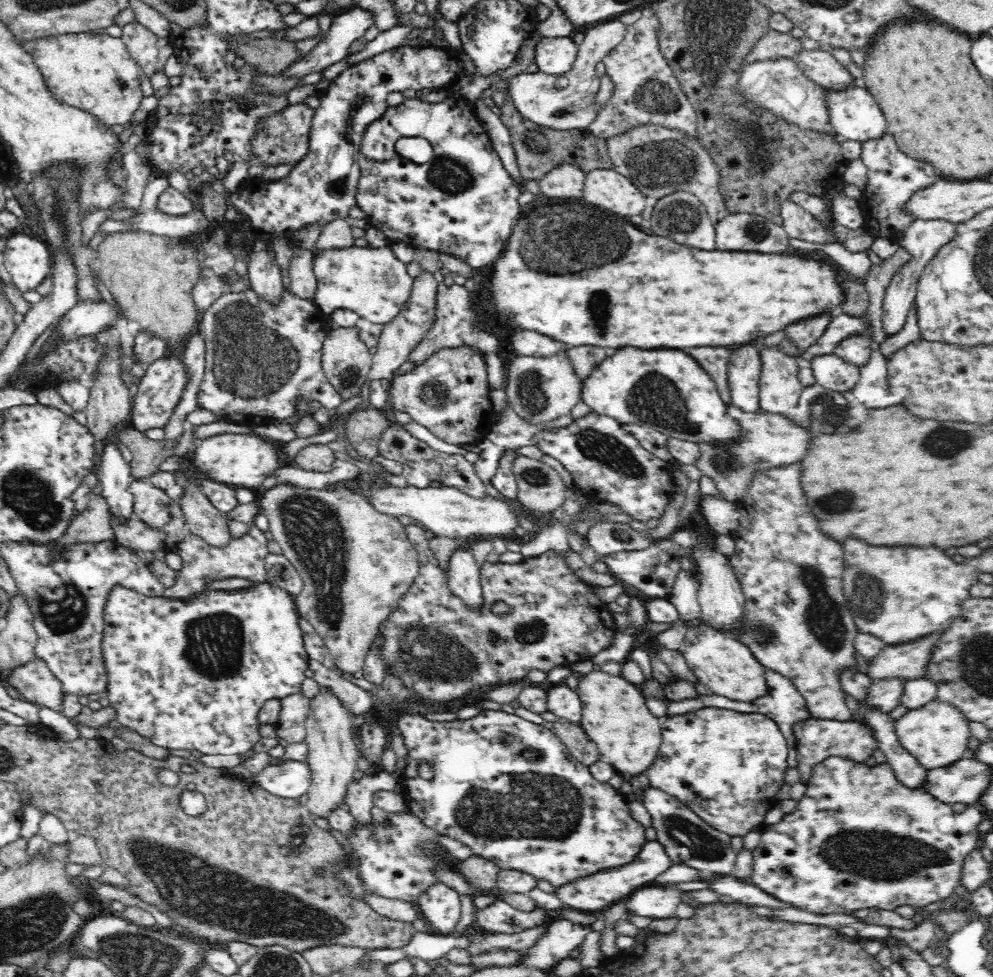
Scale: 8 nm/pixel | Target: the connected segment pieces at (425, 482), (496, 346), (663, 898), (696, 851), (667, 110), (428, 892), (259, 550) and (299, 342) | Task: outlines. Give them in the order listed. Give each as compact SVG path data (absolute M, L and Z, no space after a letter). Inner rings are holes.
M395 422L386 429L378 442L379 454L394 459L403 464L402 475L406 478L408 484L418 488L443 487L452 485L462 492L470 493L477 497L485 495L486 492L480 480L474 472L473 464L460 454L447 454L433 450L427 443L415 438L402 426L402 423Z
M440 283L438 286L438 296L436 298L435 324L426 338L416 346L416 350L410 354L408 360L415 365L420 364L427 356L436 352L439 348L452 348L461 344L470 345L485 354L503 354L505 345L500 346L500 340L493 334L486 333L480 329L478 321L475 320L477 314L471 308L470 292L466 288L456 283L446 286Z
M647 885L636 889L628 896L630 900L624 904L630 916L664 920L676 916L676 908L680 904L677 889L666 886Z
M647 787L641 790L639 800L652 817L652 827L656 830L657 839L664 844L664 849L672 862L683 863L702 874L729 873L735 868L737 855L736 850L732 848L733 836L710 826L681 800L657 788Z
M652 5L641 8L641 15L634 24L627 26L620 44L602 60L606 66L606 74L614 82L615 90L610 100L601 108L597 120L588 126L588 130L596 137L607 139L642 124L678 128L692 137L696 136L697 113L682 91L673 68L661 52L658 30L660 19L656 15L656 9Z
M434 881L418 898L421 918L424 918L434 934L448 935L454 932L460 919L460 894L448 884Z
M250 523L248 532L240 538L233 538L233 542L225 548L216 549L202 541L194 534L185 534L183 540L176 546L182 557L183 566L177 572L177 578L171 588L164 589L162 597L166 599L186 599L206 589L208 581L224 580L224 578L242 578L250 582L261 583L267 580L265 560L268 557L268 539L265 532Z
M250 286L246 290L241 289L241 292L232 292L230 290L228 293L220 295L208 305L208 308L202 313L201 322L198 324L198 330L204 334L206 360L203 377L199 382L199 389L195 396L195 406L211 412L214 416L219 416L220 419L233 423L248 423L253 421L279 422L283 419L293 417L298 413L298 402L309 402L311 400L320 402L330 412L334 411L344 400L332 388L321 367L323 346L326 337L329 335L327 328L325 328L325 315L318 308L318 305L314 304L312 299L299 297L290 290L282 292L282 296L275 303L271 303L268 299L264 299L264 297L258 295L258 292L254 291Z

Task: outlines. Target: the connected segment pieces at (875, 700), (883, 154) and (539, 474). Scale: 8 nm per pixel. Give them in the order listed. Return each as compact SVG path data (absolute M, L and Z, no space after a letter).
M904 676L882 677L873 680L866 701L870 705L876 706L876 709L880 709L880 711L890 712L901 703L906 681Z
M884 133L876 140L862 143L862 162L867 166L868 181L862 190L861 201L857 203L863 218L865 232L870 232L873 240L889 240L899 244L899 237L916 218L908 211L912 196L930 186L939 179L940 173L934 170L930 162L920 162L902 152L890 133Z
M518 456L513 462L518 501L526 507L548 514L564 502L566 484L562 476L544 461Z

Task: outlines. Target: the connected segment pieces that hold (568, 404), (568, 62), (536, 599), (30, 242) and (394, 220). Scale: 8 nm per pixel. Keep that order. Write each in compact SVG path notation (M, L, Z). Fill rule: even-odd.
M568 347L550 356L510 356L507 360L507 383L504 388L510 406L518 416L532 422L560 419L581 400L583 382L572 365Z
M572 35L544 37L537 47L535 64L541 72L560 75L571 70L578 54L579 46L574 44Z
M419 524L409 525L405 529L409 540L412 542L414 548L417 549L420 567L409 590L402 598L402 601L400 601L397 612L390 615L390 618L384 623L381 623L379 634L384 637L384 643L382 644L380 654L384 656L386 665L390 665L388 669L391 669L393 674L399 676L402 680L404 689L412 692L416 698L424 701L434 701L435 703L445 703L469 694L474 690L478 690L478 688L482 686L490 686L492 684L508 686L508 684L526 680L528 672L532 669L543 671L546 674L557 667L565 668L569 671L572 664L590 661L592 656L611 646L614 640L614 634L618 631L612 612L606 607L606 603L601 596L595 592L596 586L584 582L582 578L576 577L576 572L570 568L570 564L568 564L568 560L566 560L566 556L564 556L562 552L557 552L556 550L544 552L544 554L540 556L528 557L525 562L520 562L519 564L503 564L501 562L499 562L499 564L491 564L487 561L484 562L480 568L483 598L485 602L483 610L480 613L476 613L476 611L470 611L468 607L464 606L464 603L462 603L458 597L452 595L452 592L448 589L446 574L442 573L442 570L438 567L434 549L428 547L429 540L426 537L427 529ZM496 602L504 602L504 604L508 606L506 616L500 616L500 614L494 614L494 612L492 612Z
M13 232L6 237L4 264L14 283L22 292L35 290L51 274L51 256L48 246L26 234Z
M446 97L442 102L426 103L420 98L404 99L403 102L396 107L388 106L384 116L378 120L374 120L372 124L368 124L363 134L361 143L359 144L359 153L357 154L357 164L359 165L360 178L357 193L357 205L364 211L366 219L370 226L382 231L386 239L391 242L403 242L406 246L414 248L424 248L428 250L436 250L440 254L450 254L460 258L462 262L466 262L472 268L480 268L493 262L500 252L501 248L508 240L507 236L511 231L511 224L519 215L518 198L522 193L521 184L510 175L508 169L504 167L500 155L496 152L488 131L478 122L478 118L472 114L474 108L470 106L470 102L465 98ZM402 137L422 137L430 141L432 147L432 156L423 163L410 162L404 158L395 147L396 141Z

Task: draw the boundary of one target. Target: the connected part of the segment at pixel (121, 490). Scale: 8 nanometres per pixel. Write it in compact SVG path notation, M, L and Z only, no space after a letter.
M111 441L104 448L100 471L102 474L98 479L102 485L101 496L109 504L114 527L124 525L125 522L134 518L134 499L129 486L135 478L132 467L124 462L119 450Z

